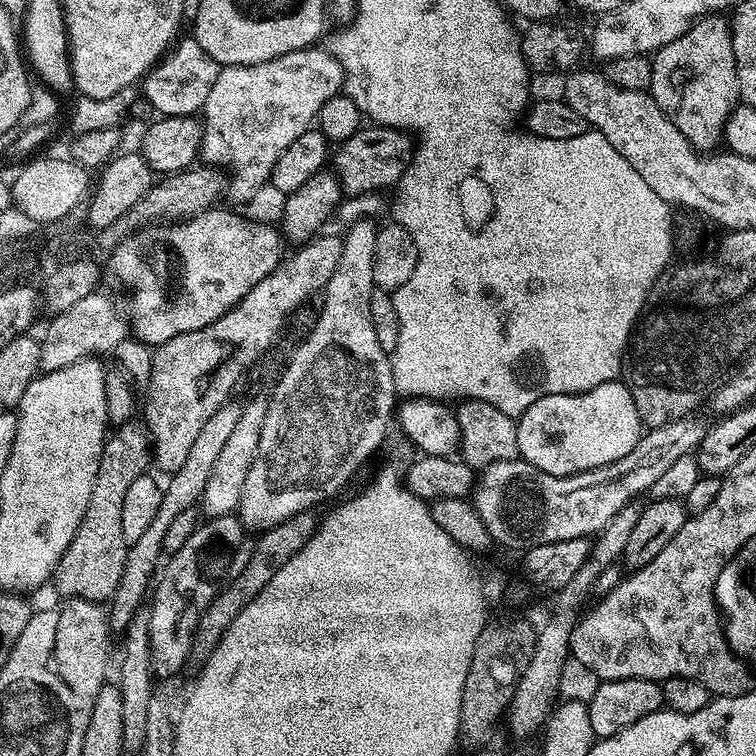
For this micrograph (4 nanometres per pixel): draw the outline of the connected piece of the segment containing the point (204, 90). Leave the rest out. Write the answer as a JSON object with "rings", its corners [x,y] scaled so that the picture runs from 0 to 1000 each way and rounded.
{"rings":[[[247,52],[233,65],[229,62],[188,107],[190,127],[196,131],[197,140],[212,153],[259,153],[269,144],[272,130],[278,124],[278,114],[283,114],[283,103],[288,103],[291,97],[292,86],[286,85],[283,77],[278,77],[278,71],[267,66],[267,61],[262,61],[259,52]]]}

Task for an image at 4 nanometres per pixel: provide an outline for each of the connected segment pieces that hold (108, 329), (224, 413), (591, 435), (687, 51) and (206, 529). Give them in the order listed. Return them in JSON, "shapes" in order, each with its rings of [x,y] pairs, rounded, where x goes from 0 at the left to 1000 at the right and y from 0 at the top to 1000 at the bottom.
{"shapes":[[[[134,385],[114,389],[114,394],[98,399],[87,410],[73,414],[67,419],[58,444],[53,452],[53,488],[54,493],[82,489],[87,484],[98,484],[98,479],[126,472],[127,466],[142,468],[156,458],[156,452],[171,448],[172,423],[168,417],[159,414],[159,407],[146,393]]],[[[311,532],[295,534],[288,542],[283,542],[283,548],[278,548],[278,553],[272,553],[272,563],[267,563],[267,569],[261,575],[259,583],[246,604],[246,611],[241,611],[241,616],[235,616],[235,622],[221,631],[222,640],[220,635],[216,642],[217,657],[209,668],[204,687],[198,689],[196,700],[183,712],[183,717],[169,722],[161,765],[156,770],[156,780],[148,788],[146,803],[142,806],[143,823],[149,832],[167,832],[169,824],[177,817],[177,812],[187,808],[189,799],[185,798],[189,794],[192,798],[198,771],[209,751],[209,742],[217,730],[220,700],[224,698],[225,690],[230,690],[230,685],[235,685],[235,680],[241,680],[241,675],[263,668],[265,659],[272,646],[272,636],[278,634],[278,622],[283,622],[283,611],[288,606],[288,599],[296,594],[298,586],[304,581],[304,574],[310,570],[317,542],[319,536],[311,534]]],[[[819,501],[802,505],[796,511],[786,511],[774,519],[728,521],[722,526],[712,526],[706,537],[697,540],[685,552],[683,567],[688,603],[712,622],[734,630],[757,630],[761,624],[802,616],[823,606],[823,601],[833,601],[833,595],[839,595],[849,575],[847,549],[839,537],[839,526]]],[[[958,19],[927,21],[901,48],[892,50],[892,56],[872,63],[861,75],[861,82],[860,126],[868,131],[873,144],[886,156],[886,161],[892,161],[892,167],[897,167],[902,177],[907,177],[907,183],[921,194],[922,201],[940,202],[948,194],[946,190],[951,192],[956,187],[960,161],[974,139],[980,136],[964,22]]],[[[316,681],[283,683],[271,687],[259,704],[246,712],[246,722],[241,722],[241,728],[226,731],[222,742],[216,742],[198,783],[201,804],[194,806],[198,817],[198,876],[208,896],[230,893],[250,873],[254,840],[259,837],[265,813],[278,796],[283,796],[294,775],[300,774],[308,762],[320,759],[325,743],[331,743],[335,718],[329,700],[317,689]]]]}

